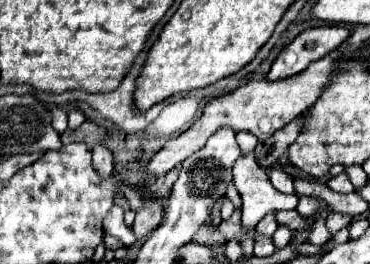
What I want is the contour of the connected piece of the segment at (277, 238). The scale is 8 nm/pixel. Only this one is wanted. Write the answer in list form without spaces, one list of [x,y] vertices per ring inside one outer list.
[[[279,226],[277,232],[273,234],[275,246],[277,246],[277,248],[285,248],[285,246],[289,244],[289,240],[291,240],[291,230],[289,230],[287,226]]]

